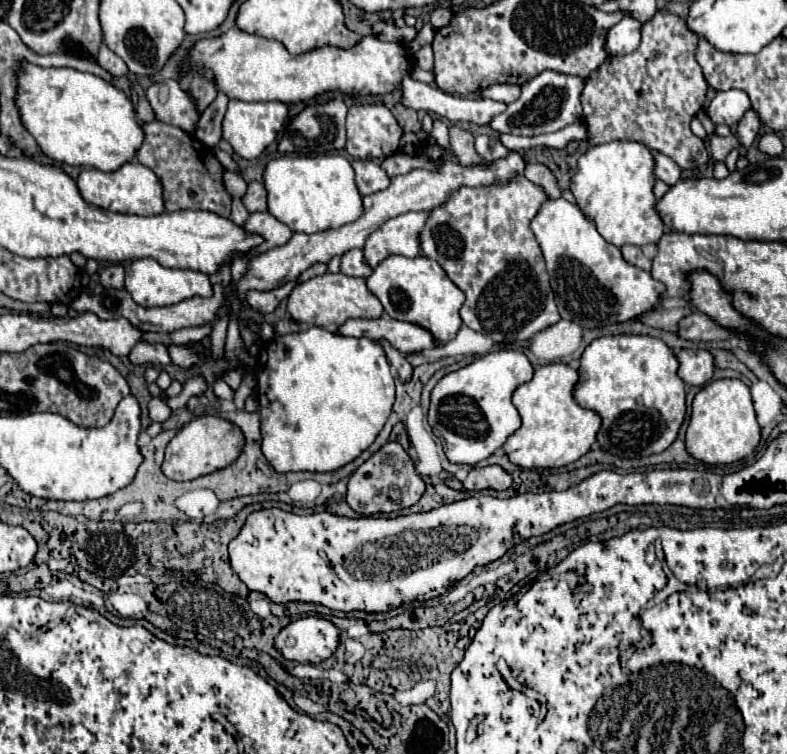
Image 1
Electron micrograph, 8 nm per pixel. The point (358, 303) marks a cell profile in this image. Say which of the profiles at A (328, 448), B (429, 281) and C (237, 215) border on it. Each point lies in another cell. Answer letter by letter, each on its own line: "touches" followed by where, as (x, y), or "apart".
A: touches (314, 325)
B: touches (374, 295)
C: apart

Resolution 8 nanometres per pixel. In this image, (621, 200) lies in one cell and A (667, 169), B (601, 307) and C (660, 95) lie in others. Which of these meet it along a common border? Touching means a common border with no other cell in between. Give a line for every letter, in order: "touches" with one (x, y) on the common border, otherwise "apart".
A: touches (655, 165)
B: touches (596, 227)
C: touches (624, 139)

